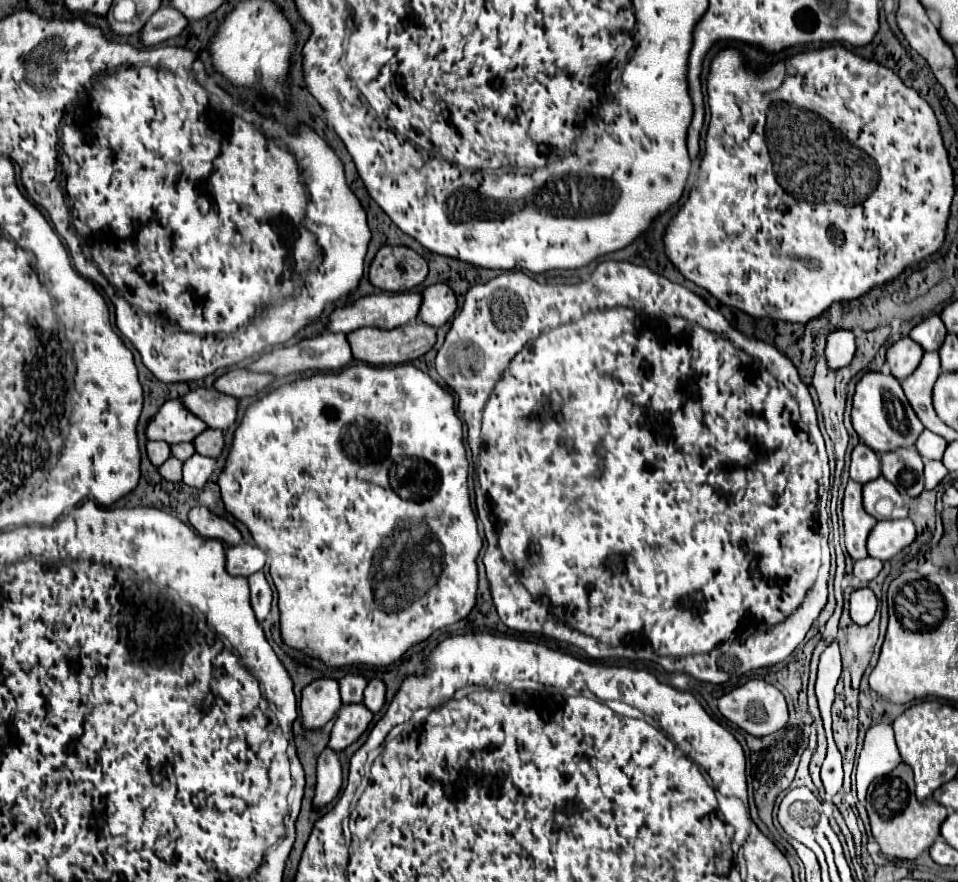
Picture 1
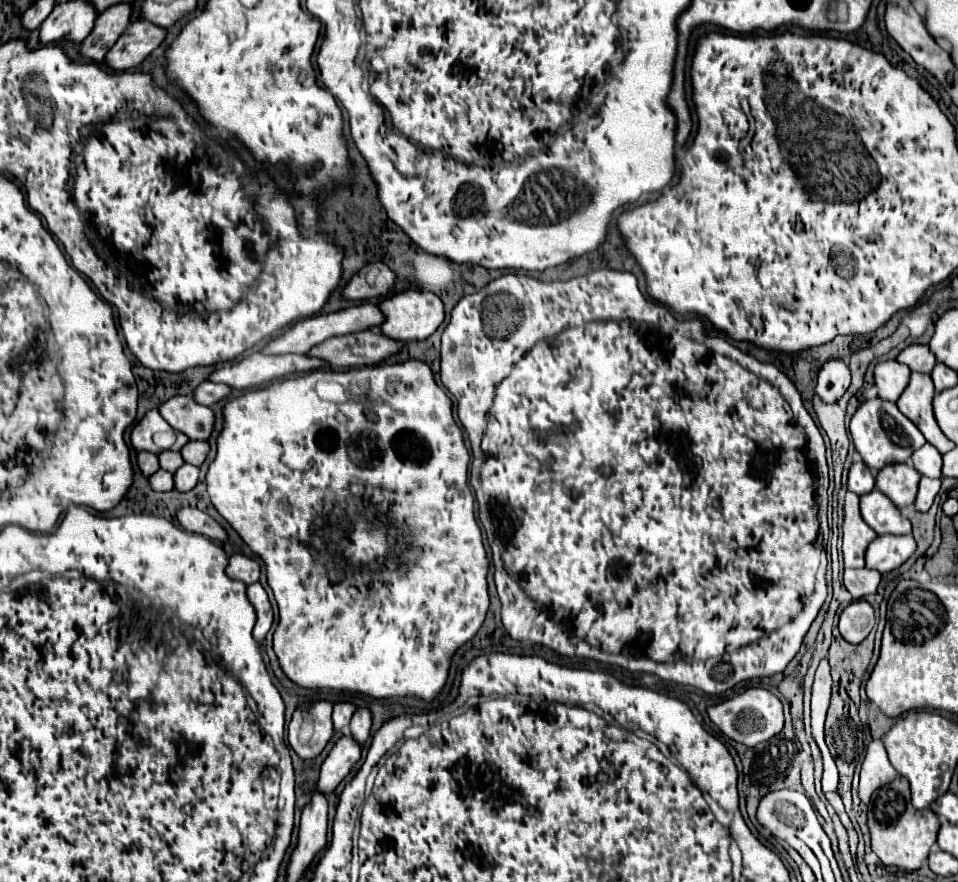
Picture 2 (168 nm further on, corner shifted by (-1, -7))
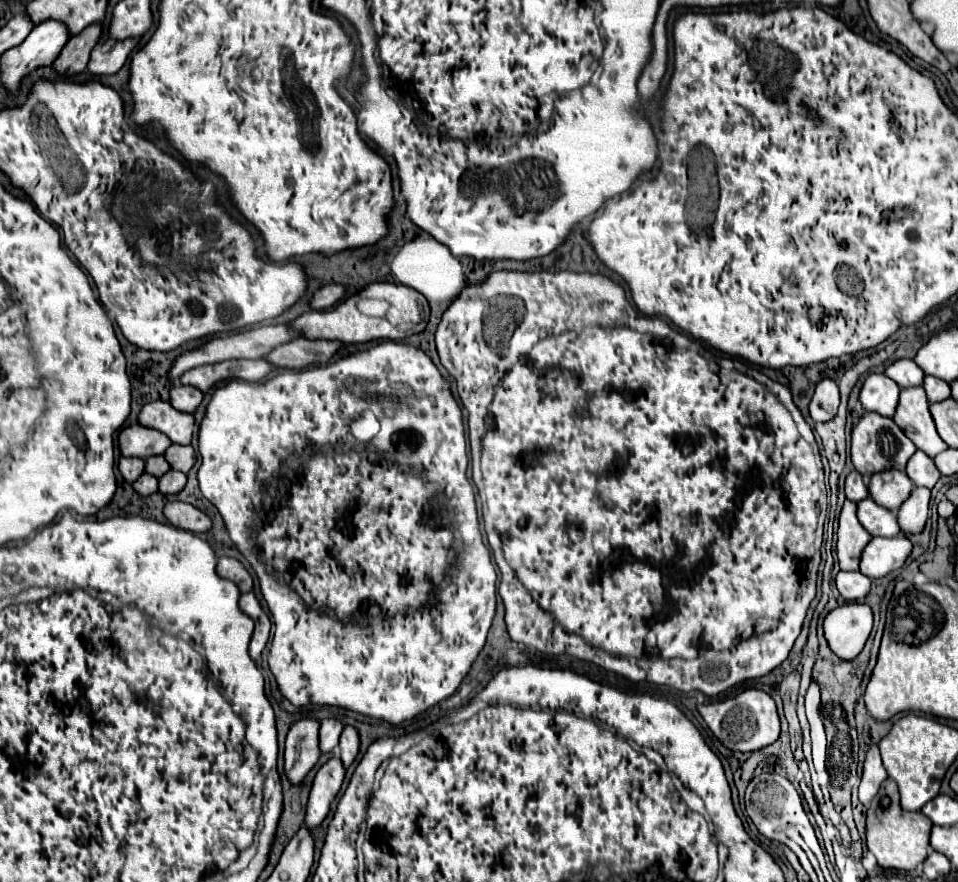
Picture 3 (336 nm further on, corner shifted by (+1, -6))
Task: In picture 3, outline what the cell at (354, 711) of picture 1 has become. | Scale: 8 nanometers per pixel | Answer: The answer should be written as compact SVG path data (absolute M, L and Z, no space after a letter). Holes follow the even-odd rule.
M333 756L329 758L317 772L313 786L311 786L311 794L309 794L309 802L307 802L307 816L305 816L305 824L309 828L315 828L323 822L323 818L327 816L331 802L335 800L337 792L343 786L345 780L345 766L341 764L341 758Z

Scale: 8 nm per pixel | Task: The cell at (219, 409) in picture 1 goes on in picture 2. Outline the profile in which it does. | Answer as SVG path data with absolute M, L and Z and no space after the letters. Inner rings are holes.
M177 395L159 405L161 417L179 433L185 433L191 441L203 441L211 435L215 417L205 405L195 405L191 397Z

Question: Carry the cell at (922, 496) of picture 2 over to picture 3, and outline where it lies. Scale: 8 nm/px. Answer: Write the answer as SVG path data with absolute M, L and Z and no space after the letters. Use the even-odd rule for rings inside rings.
M919 486L913 488L911 496L903 502L903 506L897 514L903 534L923 530L923 526L927 522L927 514L929 514L929 498L931 498L929 488L919 488Z

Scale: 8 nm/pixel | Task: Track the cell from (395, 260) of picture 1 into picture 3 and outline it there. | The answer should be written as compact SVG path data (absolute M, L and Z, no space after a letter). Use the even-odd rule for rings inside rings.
M325 284L323 288L319 288L311 300L311 306L315 310L325 310L335 306L341 298L345 298L347 288L343 284Z

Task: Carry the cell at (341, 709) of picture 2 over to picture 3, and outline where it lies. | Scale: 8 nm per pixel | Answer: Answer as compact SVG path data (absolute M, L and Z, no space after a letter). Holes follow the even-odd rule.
M325 718L325 720L321 720L321 730L319 730L321 752L331 752L331 750L337 748L341 730L343 730L341 720L337 720L337 718Z

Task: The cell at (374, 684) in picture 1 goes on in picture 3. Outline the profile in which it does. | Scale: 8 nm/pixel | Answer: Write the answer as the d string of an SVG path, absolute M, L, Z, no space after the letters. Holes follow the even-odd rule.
M345 726L345 730L341 732L341 740L339 740L339 758L343 760L345 766L349 766L357 754L359 754L359 732L353 726Z

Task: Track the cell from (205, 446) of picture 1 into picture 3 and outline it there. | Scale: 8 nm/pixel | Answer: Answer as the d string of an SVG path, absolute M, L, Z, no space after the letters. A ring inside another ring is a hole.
M171 444L165 452L165 458L167 462L171 464L173 470L179 470L179 472L189 472L195 464L195 450L193 446L181 446L181 444Z

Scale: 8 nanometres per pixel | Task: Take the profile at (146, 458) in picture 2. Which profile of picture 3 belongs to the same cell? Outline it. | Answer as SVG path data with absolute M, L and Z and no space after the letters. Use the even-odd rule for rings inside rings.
M121 458L119 462L119 470L127 482L135 482L143 474L143 468L145 468L145 460L141 458Z

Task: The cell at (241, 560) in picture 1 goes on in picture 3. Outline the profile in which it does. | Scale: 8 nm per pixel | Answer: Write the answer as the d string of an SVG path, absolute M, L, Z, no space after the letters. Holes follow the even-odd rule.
M219 558L217 572L219 572L219 576L223 576L227 580L233 580L239 586L241 592L253 590L253 578L239 560L235 560L235 558Z

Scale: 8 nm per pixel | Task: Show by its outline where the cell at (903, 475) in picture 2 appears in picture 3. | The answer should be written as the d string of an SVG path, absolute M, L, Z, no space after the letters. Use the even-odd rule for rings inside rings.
M895 468L873 474L871 482L869 482L871 498L879 506L883 506L891 512L897 512L901 508L901 504L907 500L911 490L913 490L913 482L909 480L909 476Z

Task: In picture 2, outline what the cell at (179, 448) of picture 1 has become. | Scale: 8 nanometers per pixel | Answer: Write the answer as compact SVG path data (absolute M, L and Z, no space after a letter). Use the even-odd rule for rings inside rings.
M163 451L163 453L159 453L159 467L161 469L165 469L169 473L175 473L181 465L183 465L183 461L181 461L179 453L175 453L175 451Z

